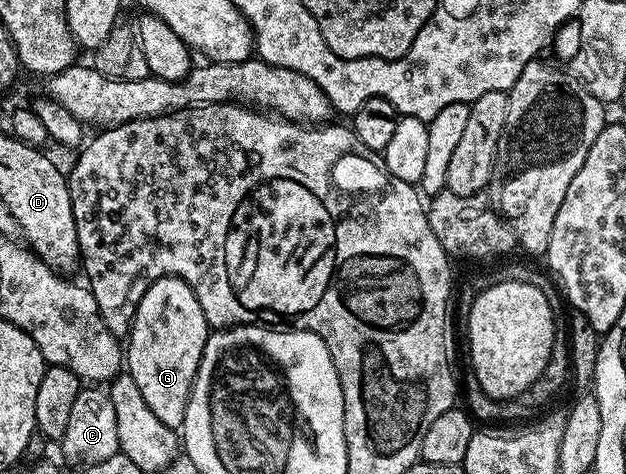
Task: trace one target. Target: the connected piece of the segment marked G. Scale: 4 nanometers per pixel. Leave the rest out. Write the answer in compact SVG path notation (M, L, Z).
M165 275L143 293L127 336L127 373L163 425L184 428L187 401L210 334L209 322L195 293L181 279Z

